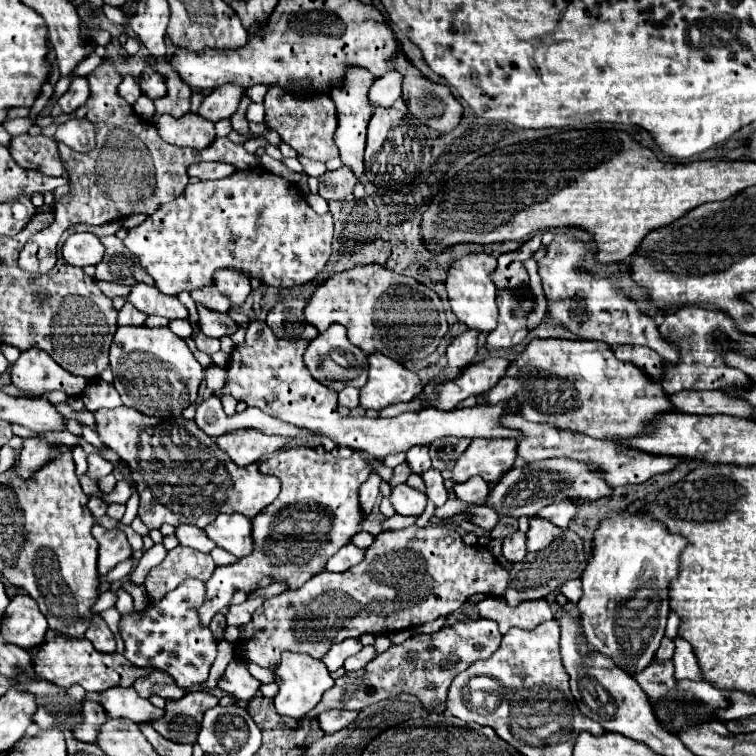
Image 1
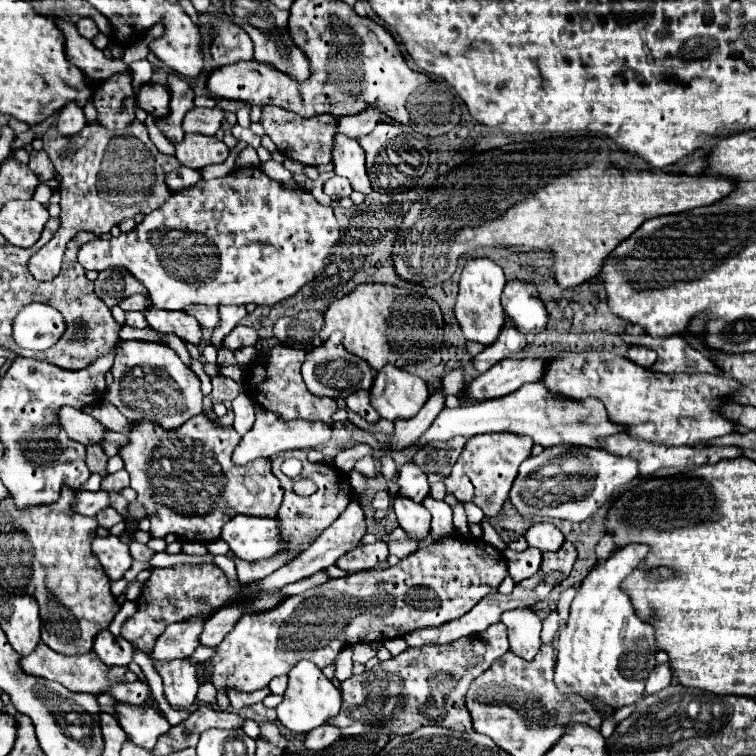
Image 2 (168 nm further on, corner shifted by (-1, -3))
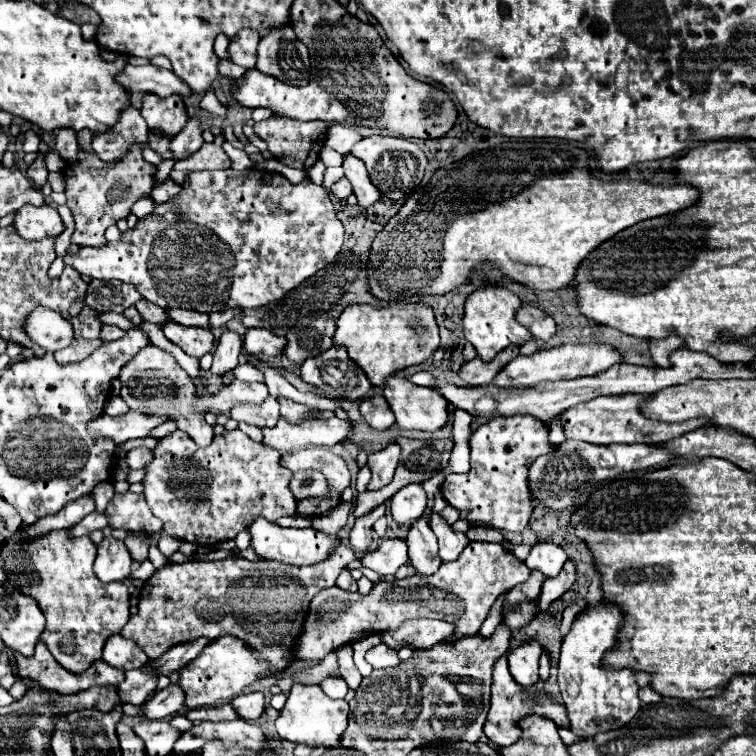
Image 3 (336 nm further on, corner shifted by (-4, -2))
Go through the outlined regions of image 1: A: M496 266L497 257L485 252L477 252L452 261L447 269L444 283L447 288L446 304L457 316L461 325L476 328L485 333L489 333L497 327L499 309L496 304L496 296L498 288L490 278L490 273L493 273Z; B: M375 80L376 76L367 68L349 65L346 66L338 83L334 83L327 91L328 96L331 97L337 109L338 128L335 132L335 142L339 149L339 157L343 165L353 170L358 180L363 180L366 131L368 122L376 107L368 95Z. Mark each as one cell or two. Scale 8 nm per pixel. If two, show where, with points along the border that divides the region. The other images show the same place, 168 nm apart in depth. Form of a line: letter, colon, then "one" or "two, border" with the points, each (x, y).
A: one
B: one

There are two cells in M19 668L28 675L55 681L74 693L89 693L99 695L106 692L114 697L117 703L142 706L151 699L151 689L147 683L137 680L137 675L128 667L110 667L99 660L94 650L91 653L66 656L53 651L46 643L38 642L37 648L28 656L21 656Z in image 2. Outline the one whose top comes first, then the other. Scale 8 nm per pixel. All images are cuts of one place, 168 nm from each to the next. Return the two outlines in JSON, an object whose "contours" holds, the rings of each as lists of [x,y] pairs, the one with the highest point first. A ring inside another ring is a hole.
{"contours":[[[[38,642],[37,648],[34,649],[34,652],[30,653],[30,655],[21,656],[19,668],[28,675],[55,681],[74,693],[99,695],[100,693],[104,693],[107,689],[110,689],[110,686],[137,680],[137,675],[132,673],[128,667],[110,667],[109,665],[103,664],[103,661],[99,660],[94,650],[91,653],[66,656],[53,651],[43,642]]],[[[136,680],[110,686],[105,692],[114,697],[117,703],[125,702],[129,705],[142,706],[151,699],[150,690],[147,683]]]]}

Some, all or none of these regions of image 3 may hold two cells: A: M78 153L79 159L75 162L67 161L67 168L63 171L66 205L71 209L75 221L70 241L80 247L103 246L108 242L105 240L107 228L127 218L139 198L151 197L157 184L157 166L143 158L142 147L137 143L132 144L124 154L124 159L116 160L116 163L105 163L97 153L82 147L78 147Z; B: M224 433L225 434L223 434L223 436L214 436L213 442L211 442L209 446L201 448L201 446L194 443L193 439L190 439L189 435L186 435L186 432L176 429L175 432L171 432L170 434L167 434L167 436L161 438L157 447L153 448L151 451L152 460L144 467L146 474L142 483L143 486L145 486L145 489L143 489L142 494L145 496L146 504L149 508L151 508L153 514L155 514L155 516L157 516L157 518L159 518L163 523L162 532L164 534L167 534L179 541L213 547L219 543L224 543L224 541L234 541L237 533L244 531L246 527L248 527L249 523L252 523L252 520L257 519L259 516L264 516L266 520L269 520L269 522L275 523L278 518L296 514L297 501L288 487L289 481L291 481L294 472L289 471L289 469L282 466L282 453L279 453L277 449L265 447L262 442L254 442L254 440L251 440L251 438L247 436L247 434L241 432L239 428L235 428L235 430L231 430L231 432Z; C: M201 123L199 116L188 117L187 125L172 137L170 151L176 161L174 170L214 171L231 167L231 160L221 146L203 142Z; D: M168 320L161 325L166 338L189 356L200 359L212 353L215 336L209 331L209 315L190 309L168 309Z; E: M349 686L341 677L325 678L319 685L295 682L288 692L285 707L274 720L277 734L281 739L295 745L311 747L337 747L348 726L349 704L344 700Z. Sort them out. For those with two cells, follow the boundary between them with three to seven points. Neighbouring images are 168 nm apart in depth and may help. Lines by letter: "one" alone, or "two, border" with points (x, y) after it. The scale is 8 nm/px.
A: one
B: one
C: two, border (203, 142), (191, 154), (175, 160)
D: two, border (168, 319), (173, 319), (184, 325), (206, 327)
E: two, border (319, 684), (330, 697), (343, 699)

